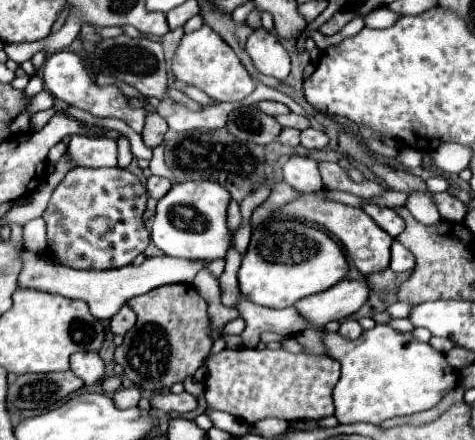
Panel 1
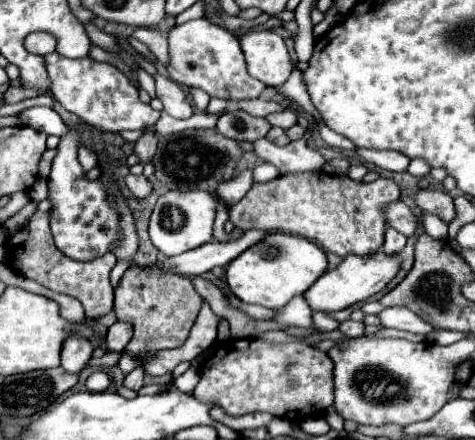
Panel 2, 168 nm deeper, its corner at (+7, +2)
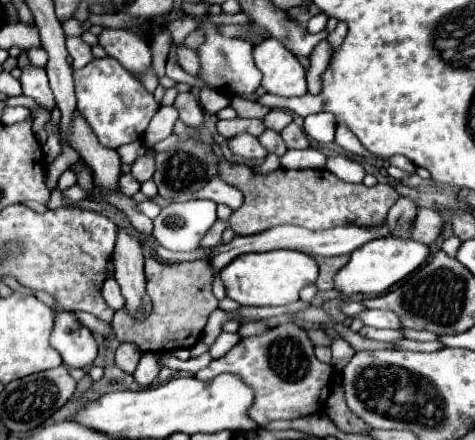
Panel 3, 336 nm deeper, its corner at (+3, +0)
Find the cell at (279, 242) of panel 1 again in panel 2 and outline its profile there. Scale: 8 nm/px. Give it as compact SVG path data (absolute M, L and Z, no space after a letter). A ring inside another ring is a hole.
M277 231L265 235L265 239L233 259L227 265L225 275L229 291L241 301L263 305L267 309L281 309L293 297L303 295L327 271L327 265L327 255L317 243Z

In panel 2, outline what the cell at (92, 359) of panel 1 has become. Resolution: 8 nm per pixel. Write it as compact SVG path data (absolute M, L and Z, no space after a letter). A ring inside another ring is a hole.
M69 337L63 345L63 351L61 351L61 367L67 373L79 375L85 369L87 361L91 359L91 353L93 353L93 347L87 339Z

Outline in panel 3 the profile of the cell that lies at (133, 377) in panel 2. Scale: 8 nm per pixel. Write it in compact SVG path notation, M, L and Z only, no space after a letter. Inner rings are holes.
M145 353L145 355L141 357L141 361L139 361L139 365L137 365L137 371L133 373L133 377L135 377L135 381L137 381L139 385L147 387L147 385L151 385L151 381L157 377L157 373L159 373L159 363L157 363L157 359L159 359L157 353Z

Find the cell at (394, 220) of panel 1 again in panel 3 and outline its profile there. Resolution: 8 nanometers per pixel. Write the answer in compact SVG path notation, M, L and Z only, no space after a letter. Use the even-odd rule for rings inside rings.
M419 209L415 217L415 227L411 237L419 239L423 243L435 243L435 239L441 237L441 231L445 227L443 217L433 209Z

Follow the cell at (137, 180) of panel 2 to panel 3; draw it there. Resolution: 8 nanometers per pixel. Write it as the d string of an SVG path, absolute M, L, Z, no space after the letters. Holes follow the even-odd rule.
M127 173L127 175L121 175L121 177L119 177L119 191L125 193L127 197L131 197L133 193L137 193L139 187L141 187L141 185L133 179L133 175Z

